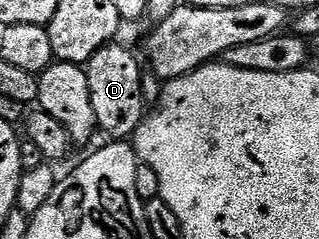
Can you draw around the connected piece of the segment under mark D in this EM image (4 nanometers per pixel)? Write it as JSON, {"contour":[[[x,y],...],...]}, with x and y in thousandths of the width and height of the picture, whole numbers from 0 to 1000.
{"contour":[[[357,176],[301,218],[273,272],[285,448],[298,460],[304,531],[320,556],[332,552],[342,565],[332,573],[354,586],[401,590],[461,481],[461,423],[442,356],[448,268],[433,251],[379,188],[379,176]]]}

